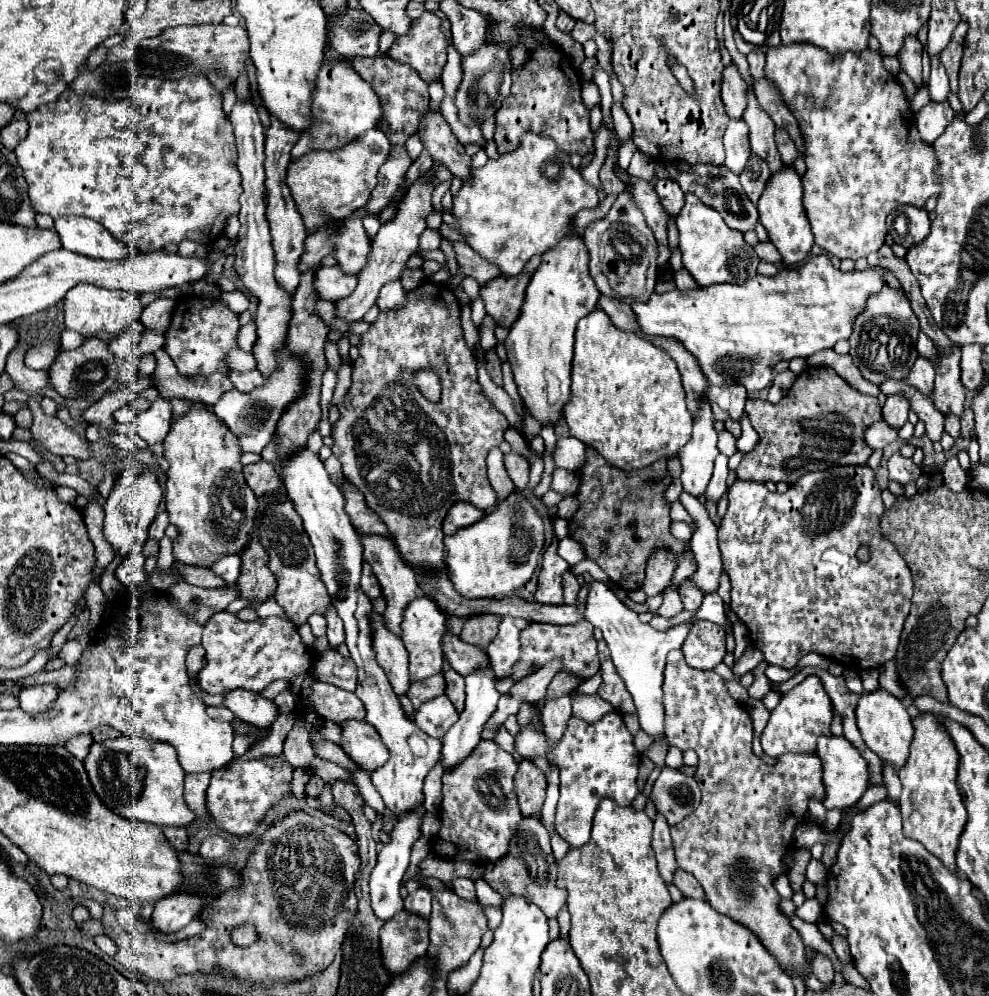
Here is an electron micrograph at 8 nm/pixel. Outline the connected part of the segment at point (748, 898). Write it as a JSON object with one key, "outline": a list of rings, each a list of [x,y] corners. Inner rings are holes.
{"outline":[[[672,650],[668,654],[662,690],[664,728],[668,744],[678,746],[682,752],[686,752],[688,748],[696,750],[700,760],[696,780],[700,782],[702,802],[694,814],[672,826],[676,862],[680,868],[696,876],[706,892],[706,900],[712,904],[714,910],[750,928],[784,970],[798,972],[802,980],[806,980],[810,972],[806,946],[798,930],[792,926],[790,918],[780,910],[780,894],[774,888],[774,880],[786,872],[784,858],[790,852],[796,826],[806,820],[808,802],[824,802],[826,792],[822,782],[822,760],[816,754],[788,754],[780,756],[772,766],[762,762],[752,752],[754,728],[746,706],[742,706],[728,694],[724,680],[716,672],[696,670],[688,666],[682,650]]]}

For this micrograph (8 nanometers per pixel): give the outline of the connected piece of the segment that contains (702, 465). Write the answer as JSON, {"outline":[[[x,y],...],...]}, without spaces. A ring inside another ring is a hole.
{"outline":[[[702,396],[698,400],[698,406],[694,410],[694,430],[686,446],[680,448],[680,462],[682,462],[682,484],[684,490],[692,496],[702,496],[714,470],[714,460],[718,456],[716,448],[716,428],[714,428],[714,416],[710,408],[708,396]]]}

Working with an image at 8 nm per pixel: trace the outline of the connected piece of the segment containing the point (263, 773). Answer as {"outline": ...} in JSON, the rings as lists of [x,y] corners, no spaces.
{"outline":[[[284,756],[278,758],[260,758],[250,762],[233,761],[212,772],[208,788],[208,810],[216,824],[232,834],[250,834],[266,814],[266,810],[290,790],[292,766]]]}

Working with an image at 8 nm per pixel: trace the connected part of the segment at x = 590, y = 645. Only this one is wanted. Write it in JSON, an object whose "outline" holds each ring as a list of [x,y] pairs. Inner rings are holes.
{"outline":[[[578,622],[578,624],[568,624],[568,626],[554,626],[554,624],[528,624],[520,632],[520,658],[512,666],[512,678],[520,680],[528,674],[534,672],[534,666],[544,666],[552,660],[558,660],[562,664],[564,672],[574,674],[580,680],[588,680],[600,670],[598,662],[598,652],[596,652],[596,640],[592,634],[592,624],[590,622]]]}

